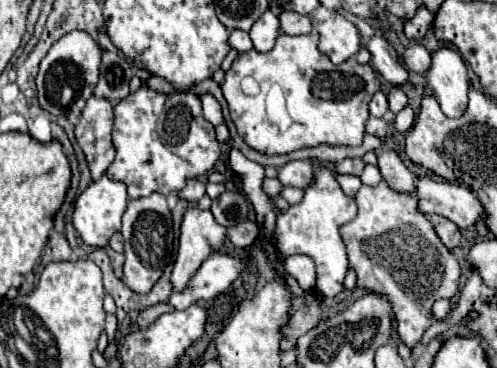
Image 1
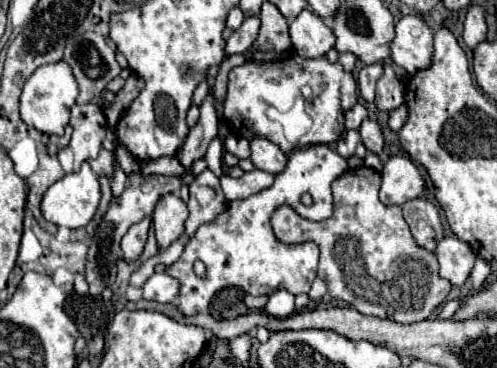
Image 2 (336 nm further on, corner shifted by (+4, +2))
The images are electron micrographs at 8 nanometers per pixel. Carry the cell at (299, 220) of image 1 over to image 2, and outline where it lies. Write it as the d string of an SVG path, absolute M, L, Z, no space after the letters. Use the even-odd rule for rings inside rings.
M311 145L297 149L289 155L287 167L283 173L275 175L275 183L247 199L231 201L227 211L221 213L211 225L203 225L189 239L179 261L167 267L167 273L181 283L177 307L183 315L195 315L201 309L207 309L213 295L223 287L241 287L249 295L271 295L277 289L287 289L293 295L309 293L313 279L317 277L319 247L315 243L303 245L283 245L271 227L271 215L277 207L289 205L301 217L311 221L323 221L333 215L333 197L331 183L347 171L347 161L335 153L329 145ZM309 193L313 205L301 205L301 195ZM201 259L205 263L205 277L197 277L193 263Z

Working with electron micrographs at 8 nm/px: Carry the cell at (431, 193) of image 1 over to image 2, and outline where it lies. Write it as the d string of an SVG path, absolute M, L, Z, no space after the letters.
M395 155L389 157L383 171L379 199L385 205L403 205L405 201L425 197L425 179L411 159Z

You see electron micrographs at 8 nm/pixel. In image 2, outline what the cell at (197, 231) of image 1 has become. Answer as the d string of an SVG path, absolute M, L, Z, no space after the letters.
M175 193L163 195L159 199L153 213L153 227L161 249L167 249L173 241L181 237L181 233L185 231L187 217L189 217L189 209Z

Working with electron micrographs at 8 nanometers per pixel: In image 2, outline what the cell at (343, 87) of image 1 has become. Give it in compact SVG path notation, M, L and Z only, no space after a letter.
M251 49L245 53L245 63L229 73L229 93L223 103L223 117L237 137L243 137L247 141L265 137L271 143L279 145L283 153L291 153L297 147L337 143L345 131L345 111L349 111L357 103L357 99L357 81L353 73L343 69L341 63L331 63L327 57L307 61L299 57L295 49L283 53Z

